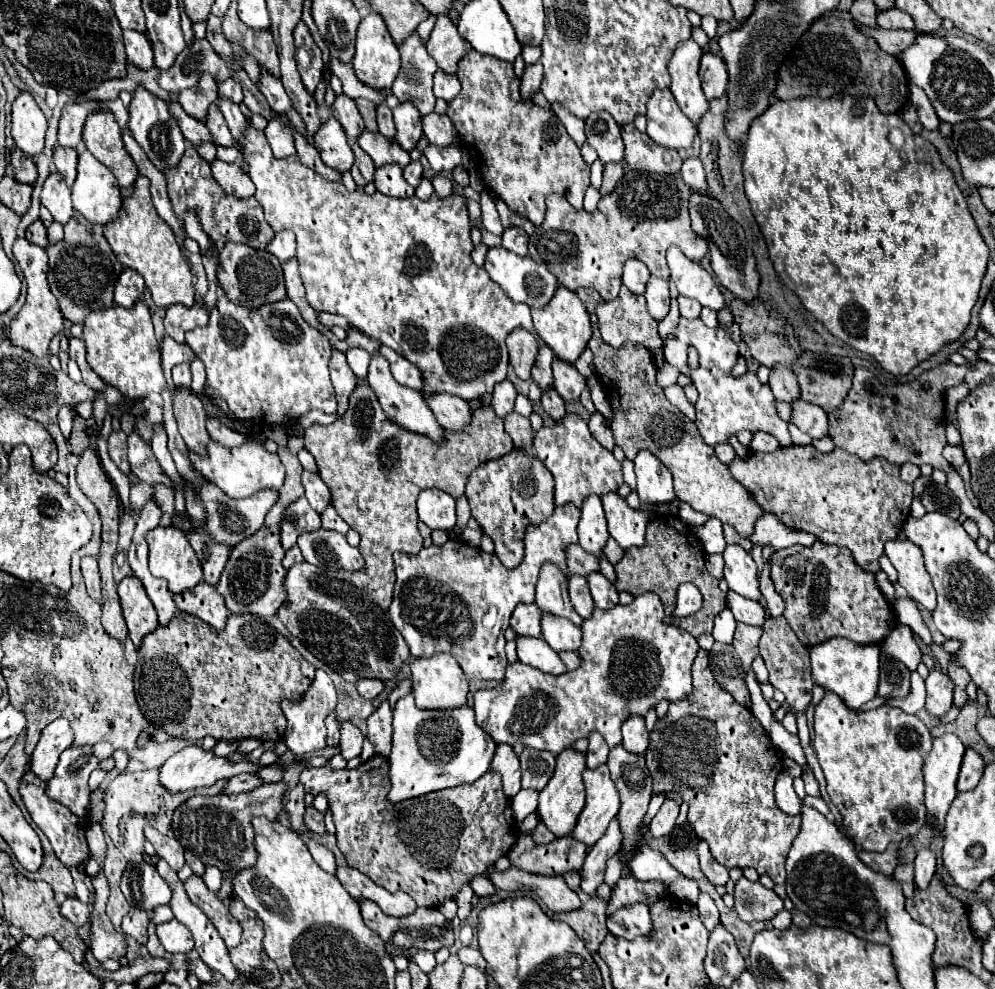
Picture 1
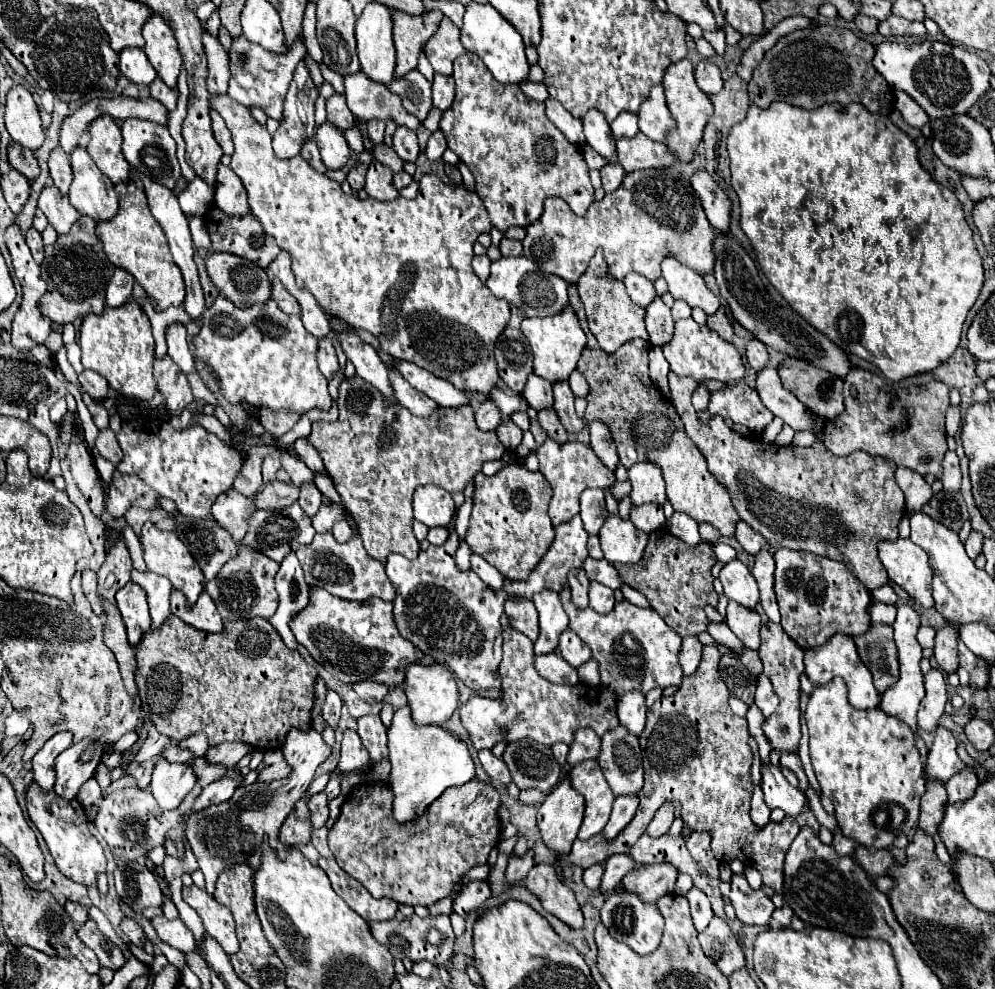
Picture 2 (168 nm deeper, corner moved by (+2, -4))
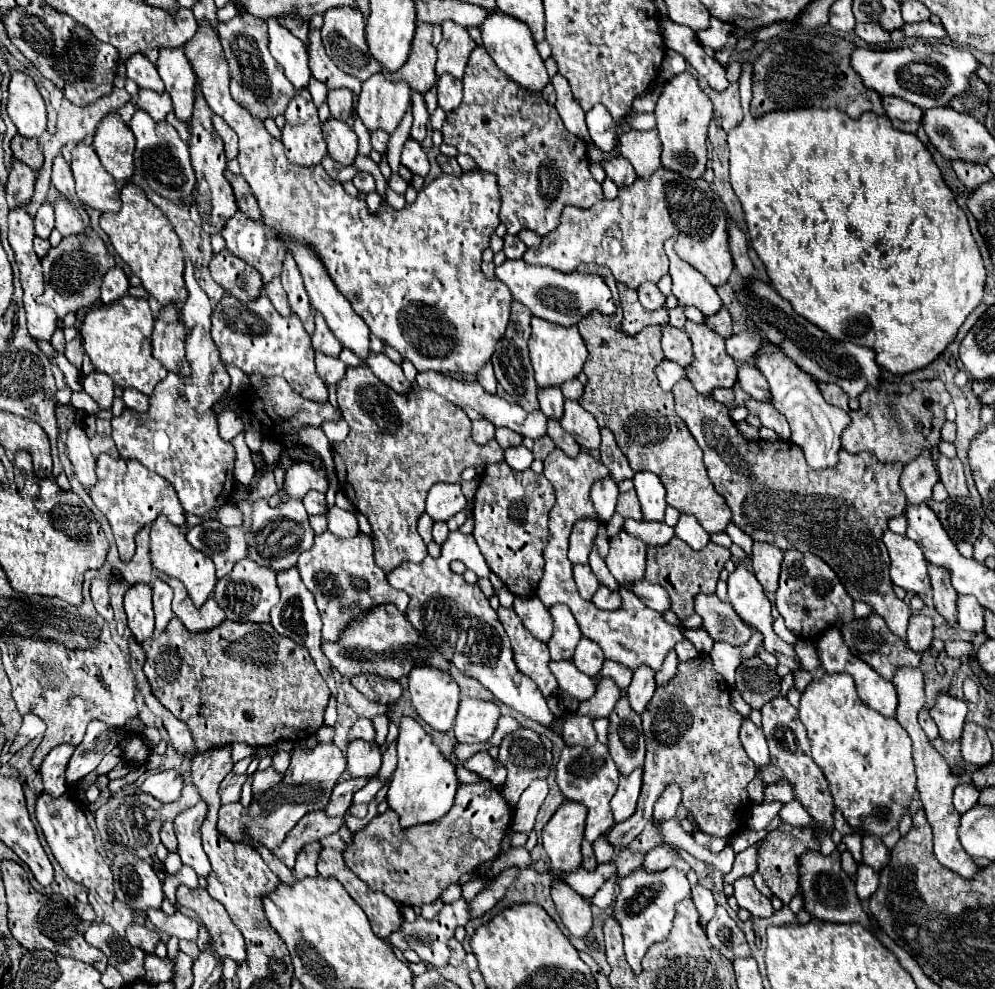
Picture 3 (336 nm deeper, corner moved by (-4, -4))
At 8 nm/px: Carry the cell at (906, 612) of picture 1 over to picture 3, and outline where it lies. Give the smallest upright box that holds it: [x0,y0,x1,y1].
[946,641,972,659]

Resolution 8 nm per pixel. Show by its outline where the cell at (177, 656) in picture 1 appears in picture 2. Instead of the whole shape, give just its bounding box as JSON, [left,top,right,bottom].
[136,615,318,751]

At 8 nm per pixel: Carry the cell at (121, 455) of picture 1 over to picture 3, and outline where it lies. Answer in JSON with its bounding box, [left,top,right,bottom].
[90,435,120,457]

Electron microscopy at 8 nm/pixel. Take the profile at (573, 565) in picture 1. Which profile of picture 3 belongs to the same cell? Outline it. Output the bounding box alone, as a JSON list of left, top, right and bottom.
[630,579,670,611]

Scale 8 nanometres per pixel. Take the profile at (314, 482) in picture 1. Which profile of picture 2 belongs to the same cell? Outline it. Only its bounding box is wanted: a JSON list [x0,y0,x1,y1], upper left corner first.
[298,483,320,517]

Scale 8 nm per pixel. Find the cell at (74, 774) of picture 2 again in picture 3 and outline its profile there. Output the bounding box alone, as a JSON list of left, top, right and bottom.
[66,721,118,785]

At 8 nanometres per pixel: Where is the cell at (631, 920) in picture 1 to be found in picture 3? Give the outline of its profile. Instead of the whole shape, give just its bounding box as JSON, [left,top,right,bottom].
[612,867,690,973]

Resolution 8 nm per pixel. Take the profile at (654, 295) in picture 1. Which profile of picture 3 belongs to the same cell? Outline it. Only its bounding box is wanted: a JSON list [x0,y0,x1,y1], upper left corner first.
[662,325,692,367]

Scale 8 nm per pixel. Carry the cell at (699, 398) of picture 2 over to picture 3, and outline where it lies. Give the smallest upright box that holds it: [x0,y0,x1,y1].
[710,387,734,405]

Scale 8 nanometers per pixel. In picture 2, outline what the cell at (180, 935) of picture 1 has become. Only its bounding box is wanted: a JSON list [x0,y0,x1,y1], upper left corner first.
[152,915,194,953]

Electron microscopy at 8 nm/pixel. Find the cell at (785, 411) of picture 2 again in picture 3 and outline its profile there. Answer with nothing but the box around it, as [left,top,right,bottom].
[738,363,768,401]

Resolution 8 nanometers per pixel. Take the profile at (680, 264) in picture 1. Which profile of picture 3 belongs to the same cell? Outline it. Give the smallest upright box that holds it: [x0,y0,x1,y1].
[664,241,722,317]

